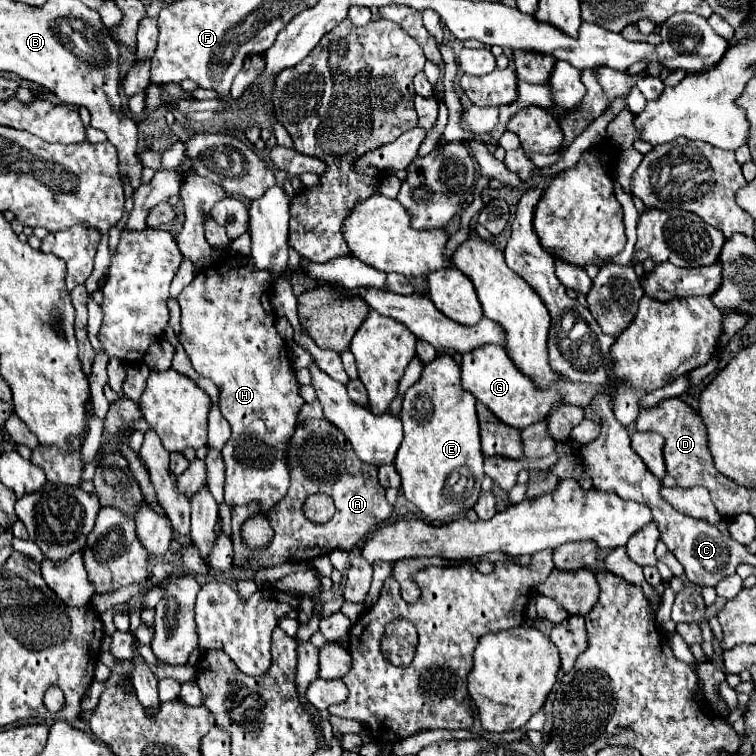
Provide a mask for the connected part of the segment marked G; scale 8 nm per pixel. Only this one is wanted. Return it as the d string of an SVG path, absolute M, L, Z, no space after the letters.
M483 345L479 349L463 353L463 357L461 357L461 387L465 391L473 393L475 399L481 401L485 407L489 407L491 413L499 421L503 421L515 429L525 429L531 423L545 419L545 415L549 413L551 405L557 399L563 399L563 403L587 407L593 401L593 395L609 397L609 391L613 391L613 387L609 387L609 383L605 383L605 387L601 387L601 391L597 391L597 387L589 387L585 383L569 383L565 379L551 385L549 389L537 389L535 383L513 365L513 361L507 357L507 351L499 345Z

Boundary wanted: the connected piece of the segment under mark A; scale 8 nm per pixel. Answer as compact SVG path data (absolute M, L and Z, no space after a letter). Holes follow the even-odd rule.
M319 419L319 421L305 421L303 425L299 425L291 437L291 443L289 443L289 449L285 453L285 461L287 461L287 467L289 467L289 475L291 475L291 487L285 495L285 499L281 499L281 503L277 503L277 507L273 507L269 513L267 513L267 519L271 521L271 527L275 531L275 539L271 545L263 547L263 549L247 549L241 541L241 523L249 517L249 513L243 513L243 507L231 507L231 521L233 521L233 533L231 533L231 541L233 541L233 565L235 567L241 567L241 569L267 569L267 567L273 567L273 565L283 565L283 563L289 563L289 561L311 561L319 555L327 555L335 549L341 549L341 551L351 551L355 547L357 541L361 541L375 525L383 523L389 519L389 515L393 513L393 507L387 503L385 499L385 489L379 485L377 481L377 467L375 465L369 465L369 463L363 463L357 459L357 455L351 451L351 443L345 439L345 435L335 427L331 425L329 421L325 419ZM313 493L325 493L325 495L331 495L333 501L335 501L335 517L325 523L325 525L319 525L319 523L311 523L309 519L303 517L303 503L309 495Z

